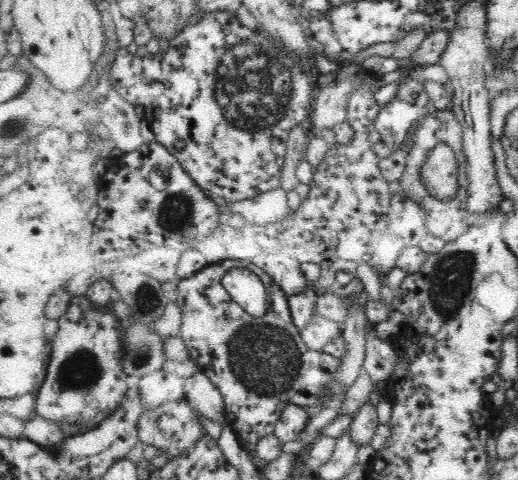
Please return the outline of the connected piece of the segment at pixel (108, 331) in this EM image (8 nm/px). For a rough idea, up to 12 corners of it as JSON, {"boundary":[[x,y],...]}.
{"boundary":[[72,296],[33,415],[66,437],[123,400],[120,323]]}

